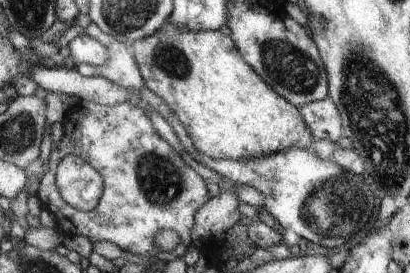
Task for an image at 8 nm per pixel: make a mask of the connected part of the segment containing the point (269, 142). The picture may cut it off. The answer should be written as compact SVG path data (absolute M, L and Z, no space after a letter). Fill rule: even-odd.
M167 20L161 28L151 34L150 36L135 40L132 43L132 50L134 51L134 58L138 65L140 74L142 75L144 86L151 90L156 96L165 100L165 104L169 106L168 110L179 120L187 135L191 138L194 148L201 154L209 156L215 160L218 159L249 159L252 157L261 157L262 155L269 155L280 152L284 149L289 149L291 146L297 146L301 149L311 149L307 147L311 136L313 135L309 126L304 122L299 108L289 103L287 99L283 99L279 94L276 94L247 63L244 62L243 56L237 52L239 48L235 48L236 44L233 40L225 34L221 34L219 30L199 30L191 31L184 27L176 26Z

